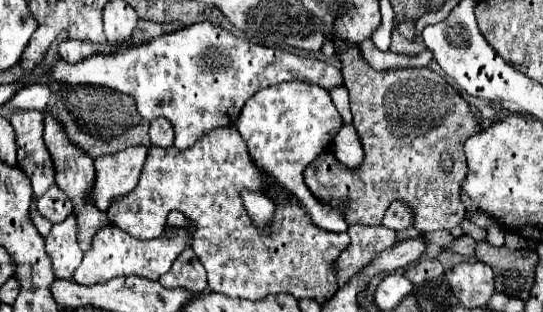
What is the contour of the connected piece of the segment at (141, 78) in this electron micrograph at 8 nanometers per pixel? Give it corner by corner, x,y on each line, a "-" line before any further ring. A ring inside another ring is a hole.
209,21
187,25
179,31
163,33
163,35
149,39
141,45
135,45
127,51
115,51
109,55
97,53
97,55
85,57
79,63
57,61
47,71
47,77
61,83
61,85
63,83
67,83
67,85
101,85
101,87
111,87
115,91
133,95
133,99
137,103
137,111
143,119
151,121
157,117
165,117
173,123
173,129
175,129
175,143
173,145
177,149
189,147
197,137
201,137
209,129
215,129
221,125
233,125
237,121
245,101
265,87
279,85
285,81
305,81
305,83
313,83
313,85
319,85
325,89
333,89
333,87
343,85
341,71
325,61
319,61
315,57
295,55
295,53
289,53
281,47
263,47
263,45
251,43
247,39
233,37
231,33
223,31
217,25
211,25

